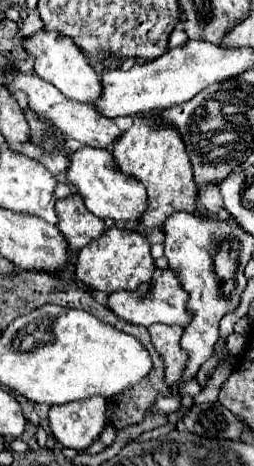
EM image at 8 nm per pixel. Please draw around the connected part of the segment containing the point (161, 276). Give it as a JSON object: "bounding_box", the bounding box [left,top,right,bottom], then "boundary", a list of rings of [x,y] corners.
{"bounding_box":[109,268,191,326],"boundary":[[[173,268],[167,270],[155,270],[153,278],[151,278],[151,286],[149,292],[147,290],[121,290],[121,292],[113,292],[109,296],[109,308],[123,320],[131,322],[131,324],[141,324],[141,326],[149,326],[155,322],[161,324],[169,324],[169,326],[187,326],[191,322],[191,314],[187,312],[187,292],[181,288],[179,284],[179,276]]]}

